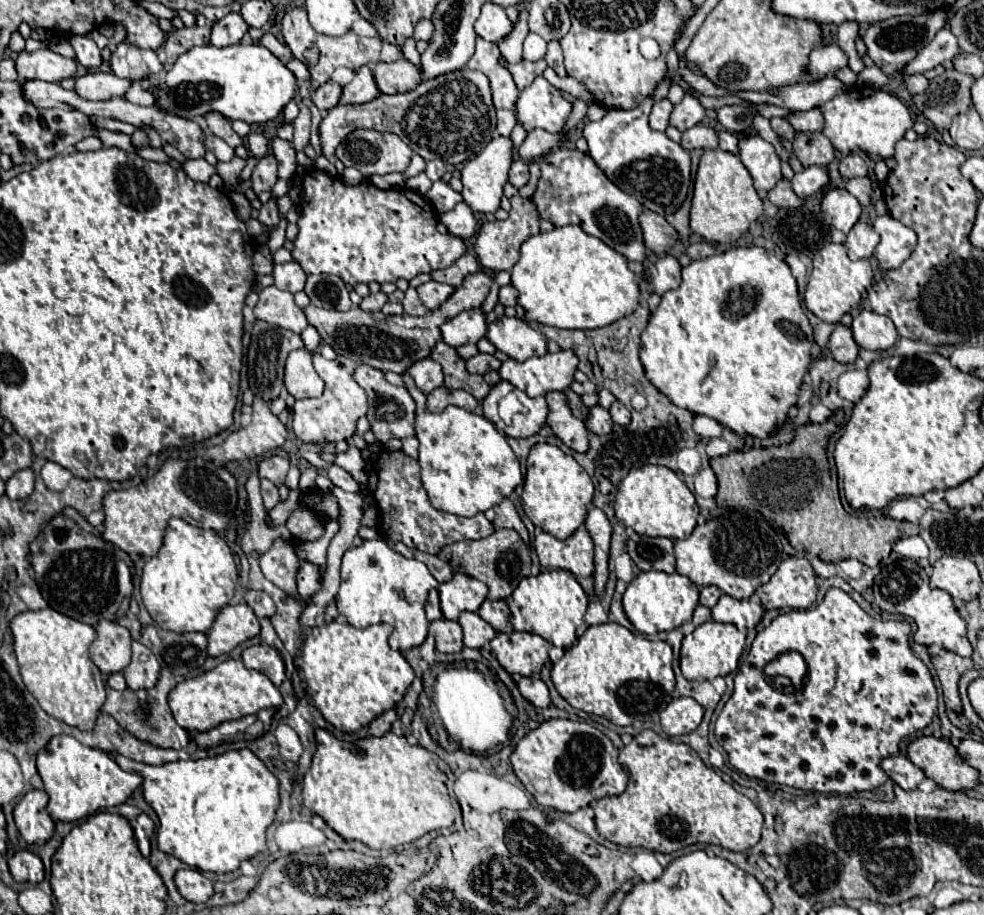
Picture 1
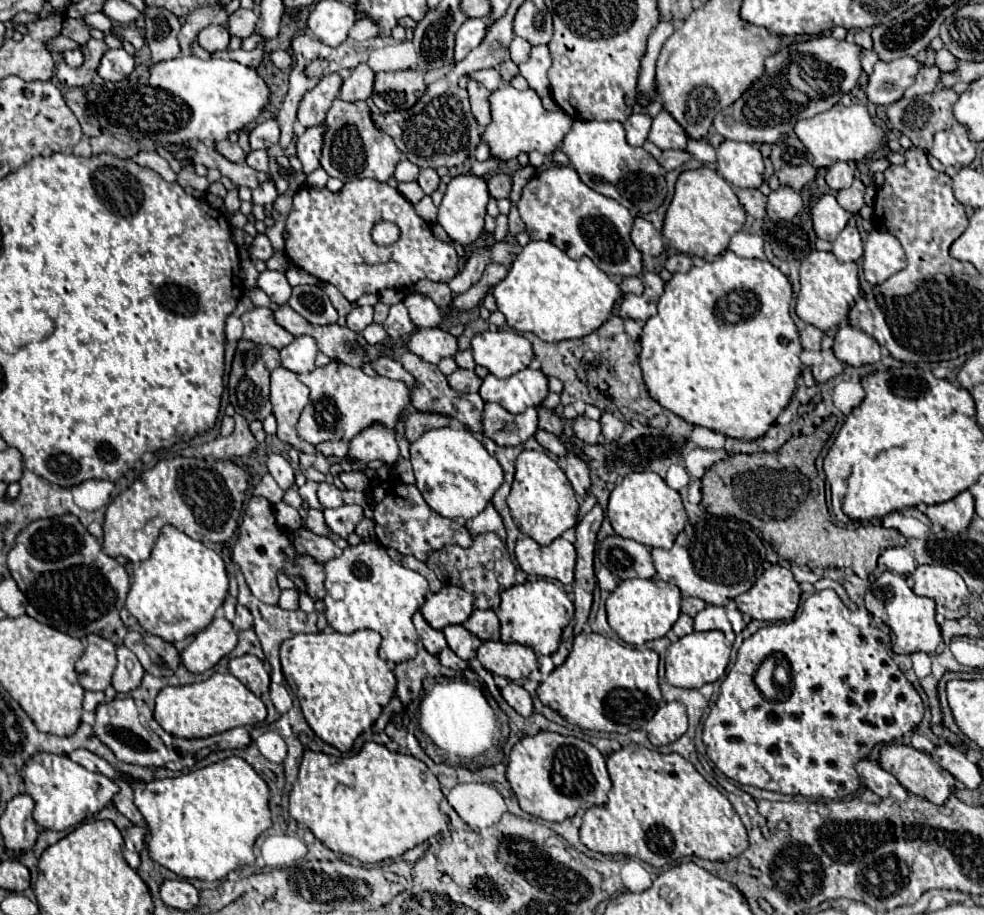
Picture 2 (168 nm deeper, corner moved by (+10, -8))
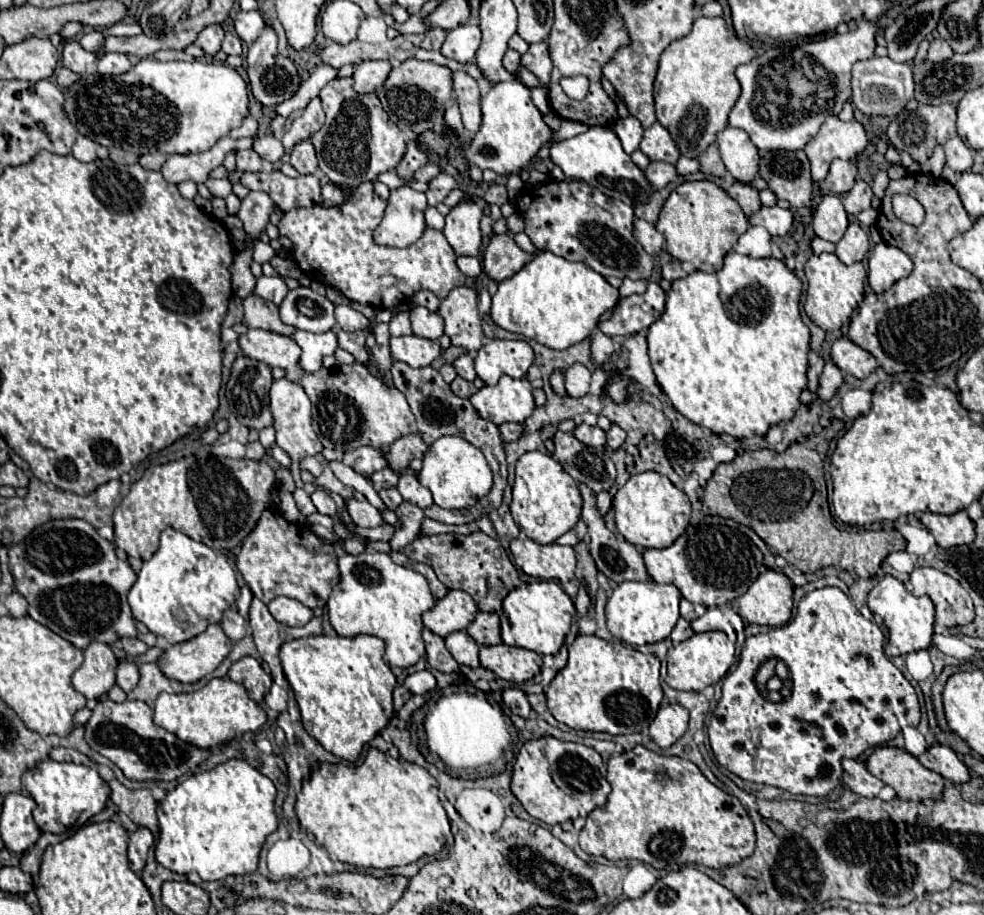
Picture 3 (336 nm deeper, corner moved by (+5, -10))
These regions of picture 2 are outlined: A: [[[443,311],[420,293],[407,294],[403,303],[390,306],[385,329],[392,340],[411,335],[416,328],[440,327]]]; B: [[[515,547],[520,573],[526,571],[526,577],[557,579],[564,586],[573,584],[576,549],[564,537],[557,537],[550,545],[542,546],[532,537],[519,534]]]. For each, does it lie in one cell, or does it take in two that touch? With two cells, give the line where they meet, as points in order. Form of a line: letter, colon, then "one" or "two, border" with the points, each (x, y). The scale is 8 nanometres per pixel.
A: two, border (403, 303), (407, 315), (417, 327)
B: one

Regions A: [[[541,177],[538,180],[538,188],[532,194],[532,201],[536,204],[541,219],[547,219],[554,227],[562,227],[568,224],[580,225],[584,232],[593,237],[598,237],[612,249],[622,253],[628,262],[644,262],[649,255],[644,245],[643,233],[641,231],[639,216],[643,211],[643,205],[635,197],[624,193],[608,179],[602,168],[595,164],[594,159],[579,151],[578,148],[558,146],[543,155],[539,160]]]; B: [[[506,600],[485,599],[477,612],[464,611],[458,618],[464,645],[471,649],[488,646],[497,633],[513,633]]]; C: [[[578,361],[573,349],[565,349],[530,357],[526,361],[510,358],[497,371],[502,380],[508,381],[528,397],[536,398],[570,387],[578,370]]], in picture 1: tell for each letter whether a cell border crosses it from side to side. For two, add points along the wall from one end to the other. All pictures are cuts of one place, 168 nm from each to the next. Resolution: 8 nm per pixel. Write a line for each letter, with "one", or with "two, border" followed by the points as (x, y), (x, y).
A: one
B: two, border (476, 612), (487, 622), (497, 632)
C: one

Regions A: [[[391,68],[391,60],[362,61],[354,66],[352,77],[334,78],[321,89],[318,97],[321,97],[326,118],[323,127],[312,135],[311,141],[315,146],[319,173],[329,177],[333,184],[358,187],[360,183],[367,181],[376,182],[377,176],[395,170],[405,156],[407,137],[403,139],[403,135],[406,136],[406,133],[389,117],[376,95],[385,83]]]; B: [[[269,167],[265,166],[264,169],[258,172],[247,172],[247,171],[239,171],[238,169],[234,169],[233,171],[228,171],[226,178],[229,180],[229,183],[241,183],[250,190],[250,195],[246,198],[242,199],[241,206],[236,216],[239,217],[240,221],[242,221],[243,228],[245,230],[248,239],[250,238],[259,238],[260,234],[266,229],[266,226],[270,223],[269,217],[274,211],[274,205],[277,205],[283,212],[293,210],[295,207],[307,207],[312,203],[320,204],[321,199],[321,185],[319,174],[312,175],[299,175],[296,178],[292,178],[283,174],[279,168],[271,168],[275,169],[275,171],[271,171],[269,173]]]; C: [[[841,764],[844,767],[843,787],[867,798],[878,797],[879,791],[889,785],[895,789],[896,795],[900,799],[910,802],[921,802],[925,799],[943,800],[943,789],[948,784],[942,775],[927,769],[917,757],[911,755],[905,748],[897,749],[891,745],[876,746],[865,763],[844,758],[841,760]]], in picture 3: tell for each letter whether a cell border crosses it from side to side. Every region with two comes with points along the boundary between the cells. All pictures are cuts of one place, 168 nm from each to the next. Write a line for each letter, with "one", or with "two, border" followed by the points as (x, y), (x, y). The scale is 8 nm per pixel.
A: two, border (352, 77), (352, 88), (356, 92), (375, 92)
B: two, border (250, 192), (257, 189), (264, 190), (276, 204)
C: two, border (865, 763), (867, 769), (886, 784)

